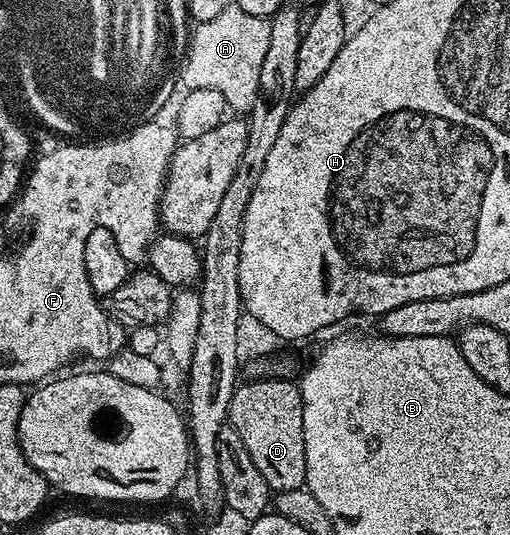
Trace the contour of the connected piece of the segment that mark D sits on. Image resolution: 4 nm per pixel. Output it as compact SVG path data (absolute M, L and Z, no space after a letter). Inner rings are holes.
M253 378L248 382L250 384L238 383L237 388L233 391L228 423L232 424L239 438L243 438L243 446L247 446L247 451L255 461L259 474L267 478L269 489L274 493L279 493L304 488L307 458L303 450L303 434L307 431L307 417L303 410L300 387L294 381L292 384L289 378Z

